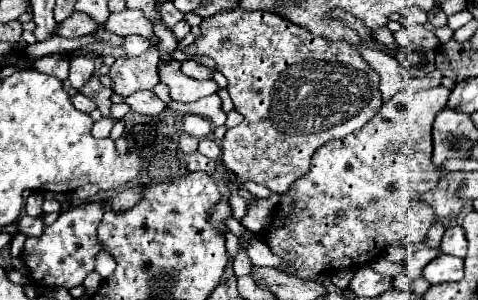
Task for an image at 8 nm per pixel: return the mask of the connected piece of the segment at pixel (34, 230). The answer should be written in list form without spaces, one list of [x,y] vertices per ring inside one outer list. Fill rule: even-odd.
[[[22,216],[16,221],[19,224],[20,232],[26,236],[40,236],[44,230],[43,217]]]

